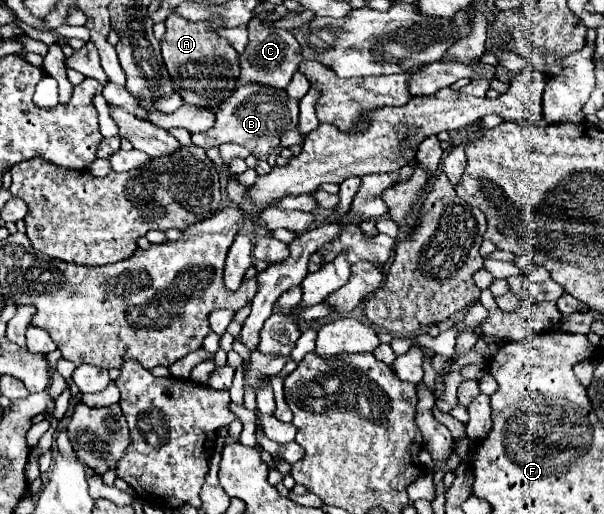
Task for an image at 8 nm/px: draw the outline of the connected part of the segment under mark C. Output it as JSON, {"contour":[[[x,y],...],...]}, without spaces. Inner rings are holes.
{"contour":[[[256,18],[248,22],[248,36],[250,42],[246,46],[246,54],[240,56],[240,84],[262,82],[268,86],[286,88],[292,78],[292,72],[296,72],[302,62],[302,48],[296,38],[288,30],[266,26]]]}

